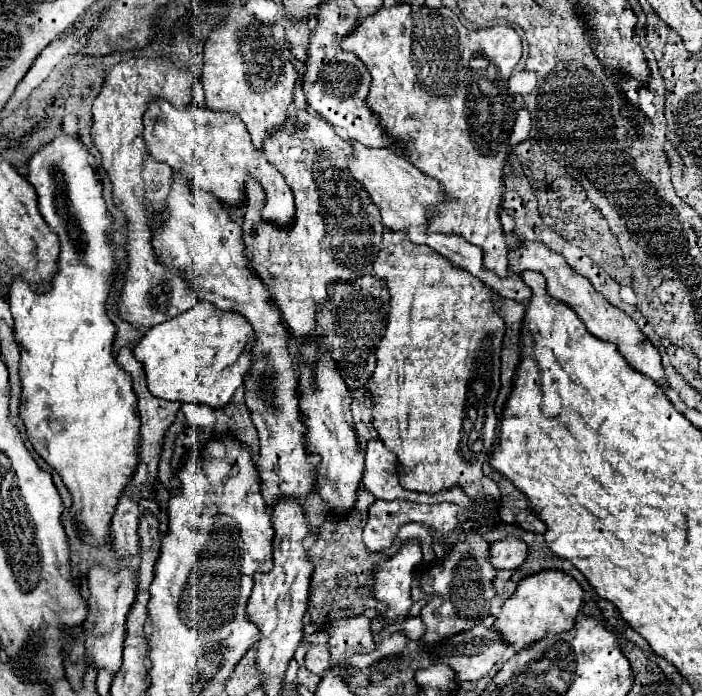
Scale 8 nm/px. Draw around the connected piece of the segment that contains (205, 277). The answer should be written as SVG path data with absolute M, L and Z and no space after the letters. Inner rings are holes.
M174 174L172 176L172 190L170 196L166 200L166 220L162 220L162 226L156 226L154 230L154 252L158 256L158 260L170 268L176 268L184 274L188 286L198 294L200 300L214 304L220 310L234 310L240 312L250 326L254 328L256 334L256 344L254 344L254 364L252 364L252 372L246 378L246 406L252 414L252 422L258 430L258 438L260 438L260 460L256 464L258 468L258 476L260 476L260 484L262 484L262 496L268 504L268 508L274 508L276 500L282 500L284 496L288 498L304 498L308 492L312 492L314 484L316 484L316 472L320 466L320 456L310 454L304 448L304 422L300 420L300 396L298 396L298 376L296 376L295 360L288 350L288 332L280 320L280 312L278 308L272 304L264 284L252 274L252 270L248 272L248 264L244 262L244 242L240 240L240 224L242 218L236 218L230 214L228 208L222 208L220 202L210 194L210 192L192 192L190 184L186 180L186 176L182 174ZM266 370L272 370L276 376L270 382L270 388L274 390L276 396L276 404L270 406L268 402L260 400L260 374L264 374Z

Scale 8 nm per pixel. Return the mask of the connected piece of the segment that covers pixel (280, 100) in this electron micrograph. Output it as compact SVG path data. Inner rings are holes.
M240 8L230 12L224 24L210 34L204 60L202 86L206 106L210 110L238 114L252 136L252 144L262 150L264 140L278 132L286 122L286 108L294 98L298 82L298 72L292 64L288 44L282 46L276 42L272 26L258 24L254 16L248 16L246 10Z

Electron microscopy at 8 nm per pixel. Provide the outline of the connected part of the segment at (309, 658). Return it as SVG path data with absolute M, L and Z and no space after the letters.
M326 644L320 646L312 646L306 652L306 668L312 674L322 674L328 668L328 660L330 660L330 650Z

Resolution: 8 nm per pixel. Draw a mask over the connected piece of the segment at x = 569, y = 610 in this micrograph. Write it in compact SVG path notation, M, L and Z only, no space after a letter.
M542 570L518 582L516 592L504 602L502 612L496 616L492 628L514 652L526 650L548 634L572 630L574 618L582 606L582 594L584 590L572 576L562 574L560 570Z

